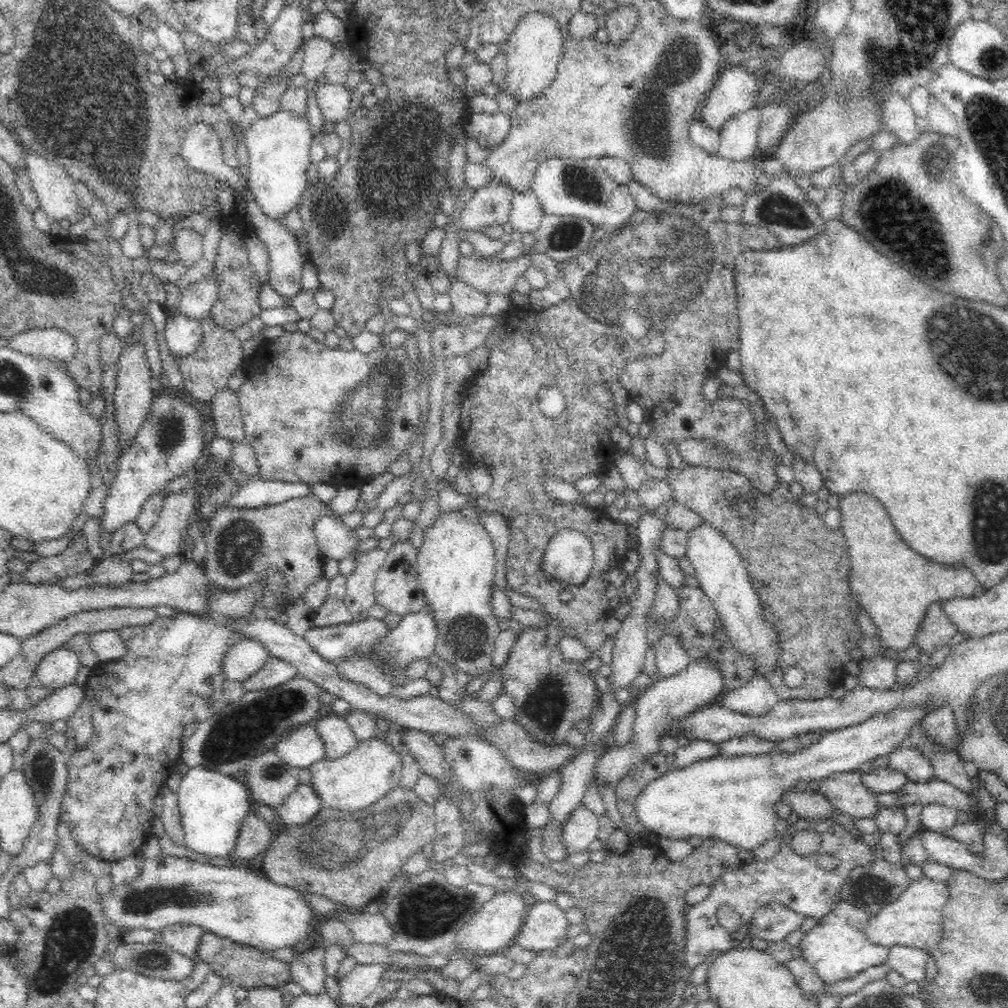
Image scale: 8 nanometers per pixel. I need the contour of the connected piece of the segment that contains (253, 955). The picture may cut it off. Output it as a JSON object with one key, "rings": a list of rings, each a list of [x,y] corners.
{"rings":[[[204,933],[196,950],[196,959],[206,963],[209,971],[247,991],[260,987],[283,987],[290,980],[291,967],[257,948],[236,944],[228,939]]]}

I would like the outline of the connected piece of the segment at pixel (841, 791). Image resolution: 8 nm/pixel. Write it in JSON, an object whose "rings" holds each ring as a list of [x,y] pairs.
{"rings":[[[856,771],[830,777],[819,786],[819,793],[832,807],[852,819],[875,817],[882,808],[878,805],[877,795],[866,788],[862,775]]]}

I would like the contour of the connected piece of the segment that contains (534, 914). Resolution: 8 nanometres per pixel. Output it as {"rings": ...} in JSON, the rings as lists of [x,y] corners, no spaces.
{"rings":[[[531,901],[529,913],[524,919],[521,931],[515,940],[516,944],[532,952],[544,952],[561,947],[569,938],[570,921],[566,918],[566,910],[555,901]]]}

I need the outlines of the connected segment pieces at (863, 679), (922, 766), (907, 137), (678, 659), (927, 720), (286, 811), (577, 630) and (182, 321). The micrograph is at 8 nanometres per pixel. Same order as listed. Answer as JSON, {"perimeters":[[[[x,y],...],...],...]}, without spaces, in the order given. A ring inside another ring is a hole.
{"perimeters":[[[[876,657],[872,660],[862,658],[859,662],[860,687],[874,688],[878,690],[890,690],[898,686],[896,673],[899,663],[885,657]]],[[[903,744],[894,748],[889,755],[889,767],[903,772],[913,783],[925,783],[934,779],[932,765],[928,757],[910,746]]],[[[898,93],[893,95],[889,95],[882,108],[885,129],[897,134],[902,143],[913,143],[920,134],[917,118],[907,100],[903,100]]],[[[664,635],[655,649],[657,678],[666,679],[676,676],[691,662],[682,645],[678,645],[672,635]]],[[[942,706],[928,712],[921,720],[921,725],[934,742],[952,748],[957,732],[957,722],[952,709]]],[[[299,784],[289,798],[276,810],[279,825],[296,826],[312,820],[323,807],[311,786]]],[[[571,298],[567,299],[566,301],[560,301],[556,305],[551,306],[544,311],[536,309],[532,315],[534,319],[537,319],[536,328],[528,330],[526,328],[526,324],[524,324],[524,320],[526,320],[526,316],[524,316],[524,310],[518,310],[518,312],[514,312],[514,304],[510,304],[508,310],[504,314],[504,325],[506,331],[508,331],[509,335],[506,335],[506,338],[495,348],[492,349],[489,354],[488,364],[486,368],[479,372],[478,375],[473,377],[463,388],[462,388],[462,406],[460,408],[460,436],[459,440],[461,443],[461,448],[463,449],[465,458],[468,460],[469,464],[476,464],[482,467],[486,467],[486,471],[490,473],[492,486],[489,490],[487,495],[480,497],[476,500],[476,504],[474,509],[477,511],[479,516],[484,516],[484,514],[490,514],[493,512],[502,514],[503,518],[506,520],[510,528],[510,546],[508,546],[508,555],[505,559],[505,578],[507,579],[507,584],[511,589],[518,592],[519,594],[526,595],[530,597],[530,599],[535,599],[538,603],[542,606],[542,612],[539,613],[539,617],[542,618],[542,624],[538,624],[538,626],[526,626],[521,633],[517,633],[517,639],[512,647],[512,652],[510,652],[510,658],[506,662],[506,665],[502,669],[502,673],[504,673],[505,678],[505,687],[503,692],[509,694],[515,700],[515,712],[517,723],[524,727],[529,734],[531,734],[534,738],[541,739],[542,742],[546,744],[560,744],[565,742],[566,736],[568,736],[569,730],[577,725],[581,720],[589,718],[593,713],[595,705],[598,702],[599,695],[595,687],[595,673],[588,670],[586,667],[586,662],[588,661],[580,661],[576,659],[568,660],[566,657],[562,656],[560,653],[559,644],[564,639],[578,639],[578,642],[582,643],[582,646],[586,647],[589,653],[592,655],[595,652],[598,652],[601,647],[601,644],[605,641],[608,636],[609,631],[607,627],[613,621],[613,611],[610,607],[610,598],[606,595],[606,581],[604,581],[604,574],[606,572],[610,572],[610,570],[614,570],[614,568],[627,567],[628,560],[634,555],[634,549],[632,549],[629,544],[627,544],[627,539],[629,538],[629,530],[627,530],[627,526],[623,523],[614,523],[608,514],[605,511],[598,511],[589,509],[584,505],[576,505],[576,504],[566,504],[560,501],[556,501],[549,498],[549,494],[544,491],[544,484],[546,479],[556,479],[570,482],[570,484],[575,485],[578,480],[583,479],[584,477],[592,477],[599,475],[600,466],[606,466],[608,462],[606,460],[594,460],[596,457],[596,451],[600,448],[600,450],[608,450],[610,446],[608,446],[608,442],[611,441],[610,431],[614,429],[618,425],[618,419],[621,417],[620,411],[606,409],[604,407],[600,407],[594,399],[592,399],[592,395],[588,393],[588,385],[586,385],[586,381],[584,380],[591,380],[591,382],[596,382],[596,380],[603,380],[603,382],[608,382],[609,386],[611,387],[611,391],[613,392],[613,399],[614,402],[620,408],[629,404],[628,400],[628,393],[626,390],[620,386],[619,383],[619,374],[622,371],[625,371],[626,365],[633,360],[636,359],[647,359],[652,358],[654,355],[659,355],[665,347],[665,338],[661,335],[660,332],[657,332],[655,329],[649,330],[647,335],[642,337],[640,340],[634,339],[632,335],[630,335],[624,328],[616,328],[614,326],[605,326],[600,322],[595,322],[592,318],[588,317],[586,313],[580,310],[580,307],[573,301]],[[544,336],[544,344],[546,344],[546,348],[558,348],[558,350],[538,350],[538,352],[534,352],[536,354],[536,360],[538,360],[538,364],[536,366],[540,366],[540,370],[542,372],[540,374],[548,374],[550,376],[550,380],[546,380],[545,378],[539,377],[539,372],[534,372],[534,360],[530,360],[530,364],[528,364],[528,360],[520,360],[522,358],[522,350],[524,348],[528,348],[528,344],[533,344],[533,339],[535,337],[542,338]],[[520,366],[526,366],[526,372],[524,374],[528,374],[528,366],[530,366],[530,376],[532,377],[530,380],[526,378],[526,380],[520,380],[520,376],[524,378],[524,374],[520,374],[522,370],[520,370]],[[555,386],[562,391],[566,399],[566,408],[558,414],[557,417],[546,417],[542,414],[542,411],[538,408],[538,393],[542,387],[551,387]],[[562,530],[576,530],[577,532],[582,532],[593,545],[593,570],[591,576],[586,580],[585,584],[582,586],[569,586],[567,587],[564,584],[559,584],[558,582],[550,583],[545,579],[545,575],[542,569],[542,560],[545,549],[547,548],[550,540],[554,538],[558,532]],[[563,591],[570,591],[572,593],[572,598],[568,600],[568,602],[563,602],[560,599],[561,593]]],[[[177,303],[166,306],[164,335],[173,356],[186,356],[198,348],[202,340],[201,323],[179,310]]]]}

